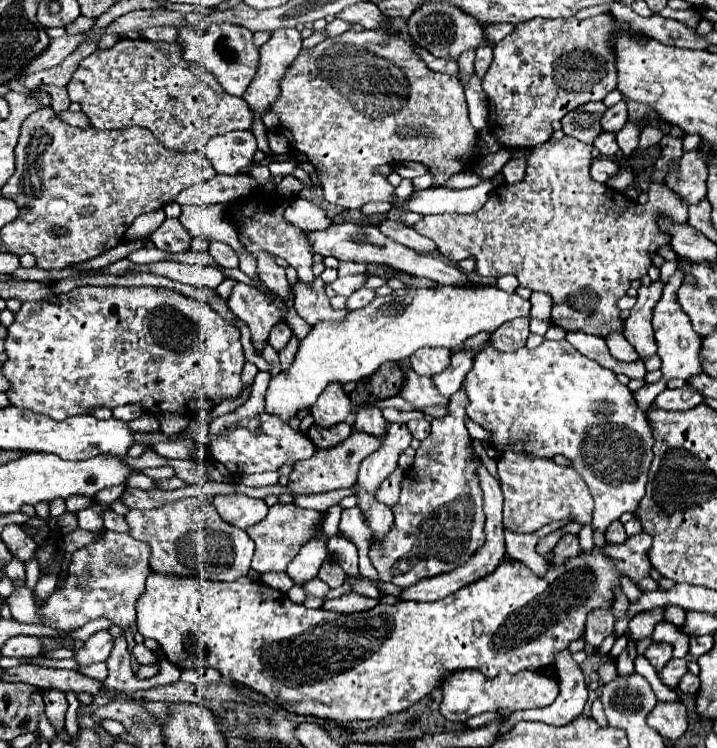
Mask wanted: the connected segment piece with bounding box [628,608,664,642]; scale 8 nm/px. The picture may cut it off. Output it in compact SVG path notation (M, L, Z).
M654 608L654 610L648 610L648 612L642 612L642 614L636 614L632 620L630 620L630 632L632 632L632 640L638 642L640 638L646 638L652 634L654 630L654 624L660 622L664 618L664 608Z

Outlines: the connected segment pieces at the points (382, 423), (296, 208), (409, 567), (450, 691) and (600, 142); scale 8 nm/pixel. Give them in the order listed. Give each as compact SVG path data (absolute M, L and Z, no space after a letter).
M362 406L356 410L356 422L354 430L368 432L372 436L384 436L388 428L388 422L382 416L382 410L378 406Z
M296 198L284 210L284 218L286 218L286 222L290 222L292 226L298 226L304 232L326 230L332 224L332 220L326 216L326 212L322 208L318 208L316 204L312 204L310 200L304 200L304 198Z
M460 388L458 394L452 396L448 404L448 414L432 420L432 432L428 434L428 438L420 442L414 464L410 470L406 470L400 502L392 508L394 528L380 544L372 544L370 548L370 560L382 582L392 582L400 588L408 588L422 578L432 578L462 566L484 544L484 538L486 538L482 528L484 498L478 482L480 458L474 454L472 438L466 428L466 422L468 422L468 414L464 414L466 404L468 404L468 398L464 398L464 388Z
M456 670L456 674L446 674L442 682L442 702L440 714L450 722L464 722L470 716L482 712L496 712L500 708L506 710L526 710L526 708L542 708L554 702L558 696L558 682L552 676L538 674L538 672L518 672L508 674L500 672L496 678L486 678L478 670Z
M602 132L596 140L594 146L600 150L600 154L604 156L614 156L618 152L618 144L616 144L616 134L614 132Z

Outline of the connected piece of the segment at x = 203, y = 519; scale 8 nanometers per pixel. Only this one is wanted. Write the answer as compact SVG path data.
M182 498L150 510L130 508L124 518L130 526L128 534L152 548L150 568L154 572L232 582L250 570L254 554L252 538L246 530L224 522L216 508L204 498Z

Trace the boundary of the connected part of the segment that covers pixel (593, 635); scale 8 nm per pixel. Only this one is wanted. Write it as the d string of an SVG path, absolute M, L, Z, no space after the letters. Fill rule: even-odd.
M594 610L588 614L586 620L586 632L584 632L584 640L586 644L590 644L592 648L598 648L602 644L602 640L612 634L614 628L614 616L612 610Z

